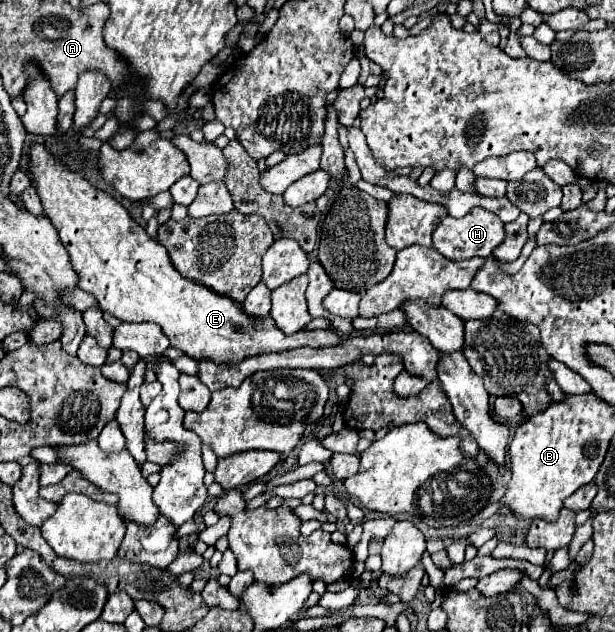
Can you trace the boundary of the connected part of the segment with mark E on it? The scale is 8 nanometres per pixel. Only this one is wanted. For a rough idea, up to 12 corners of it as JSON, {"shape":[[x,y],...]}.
{"shape":[[33,143],[45,215],[103,311],[193,359],[335,347],[185,279],[123,205]]}

